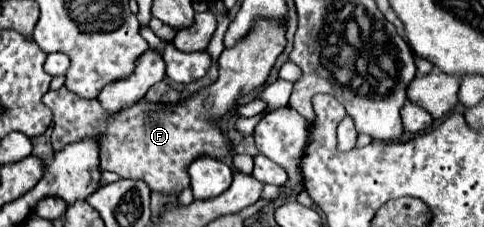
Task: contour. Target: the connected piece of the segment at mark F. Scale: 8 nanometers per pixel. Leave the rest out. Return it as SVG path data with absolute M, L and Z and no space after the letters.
M257 19L253 23L253 27L249 29L249 33L235 45L235 47L225 48L218 59L219 79L211 85L201 89L195 97L181 101L177 105L155 105L155 103L147 103L145 99L141 99L139 103L135 103L133 107L125 109L123 113L109 117L105 115L103 107L99 105L97 99L83 99L77 97L73 91L61 87L57 91L49 91L43 97L43 103L53 111L53 135L51 135L51 143L53 149L59 151L69 143L75 143L87 135L101 135L101 171L113 171L119 177L125 179L141 179L149 185L151 191L159 191L159 193L167 193L167 195L179 195L181 189L187 187L187 167L193 159L201 157L201 155L211 155L211 157L225 157L227 155L227 139L221 135L221 131L217 129L217 119L221 115L225 115L239 97L247 95L251 89L263 85L269 77L271 67L275 65L277 55L285 49L285 23L277 21L277 19Z

